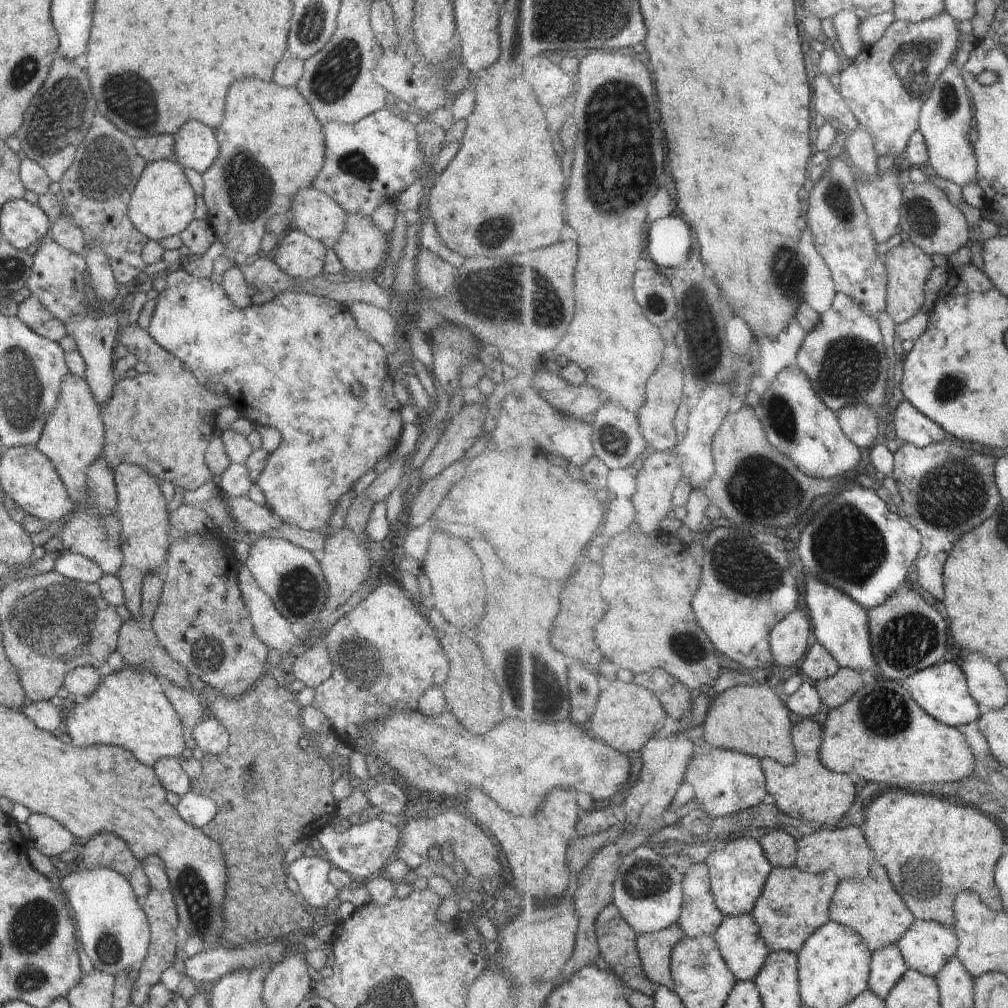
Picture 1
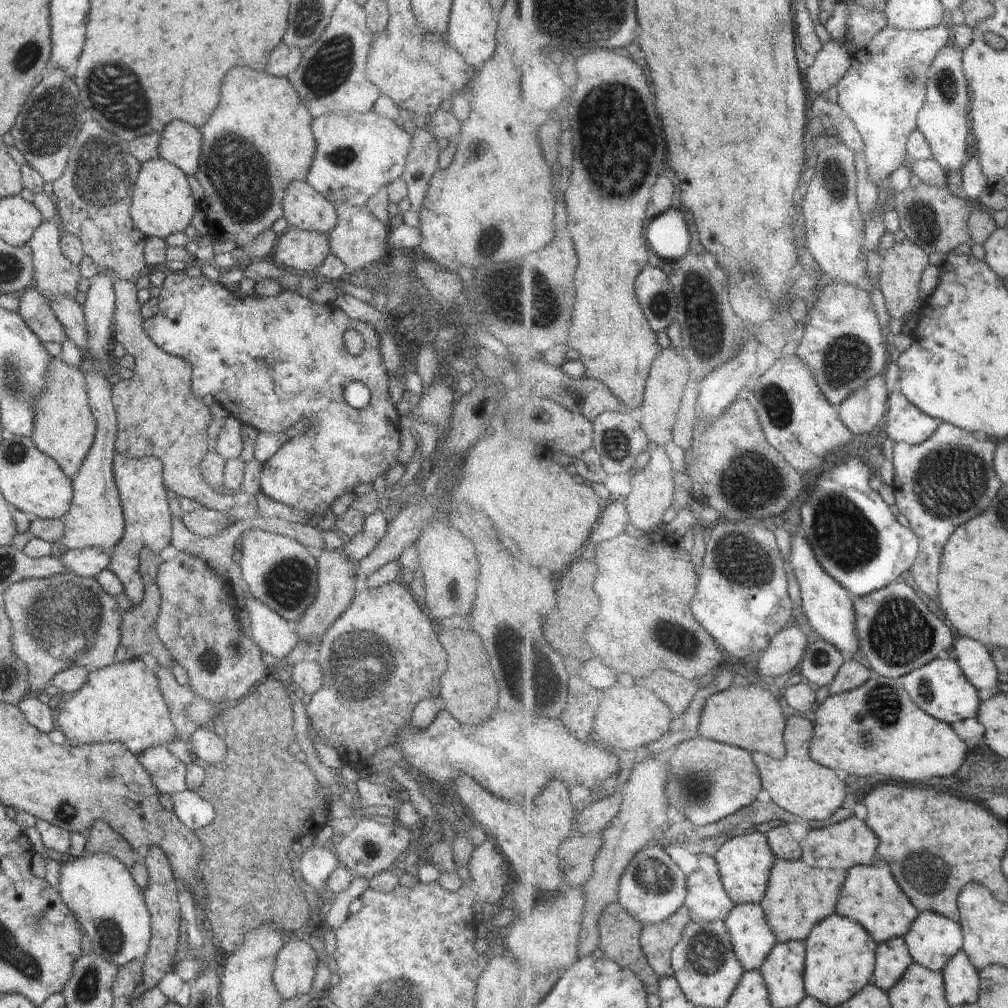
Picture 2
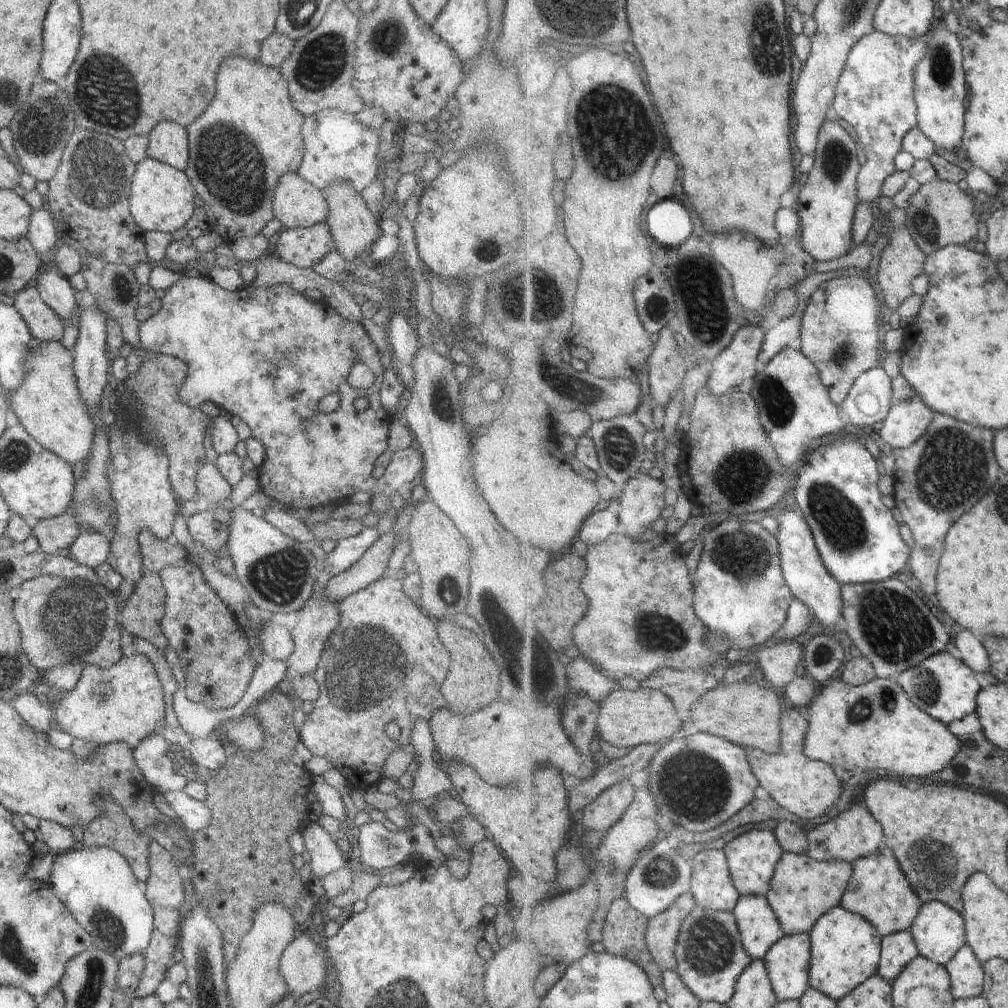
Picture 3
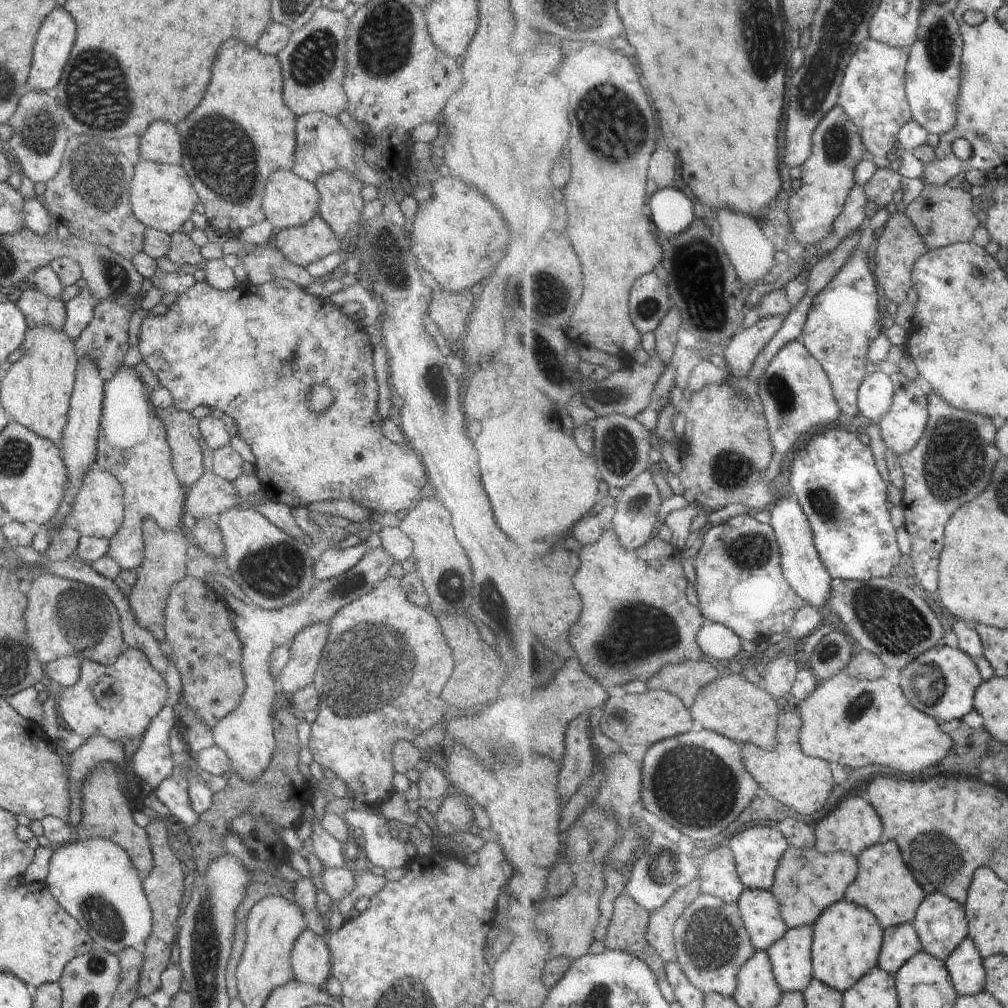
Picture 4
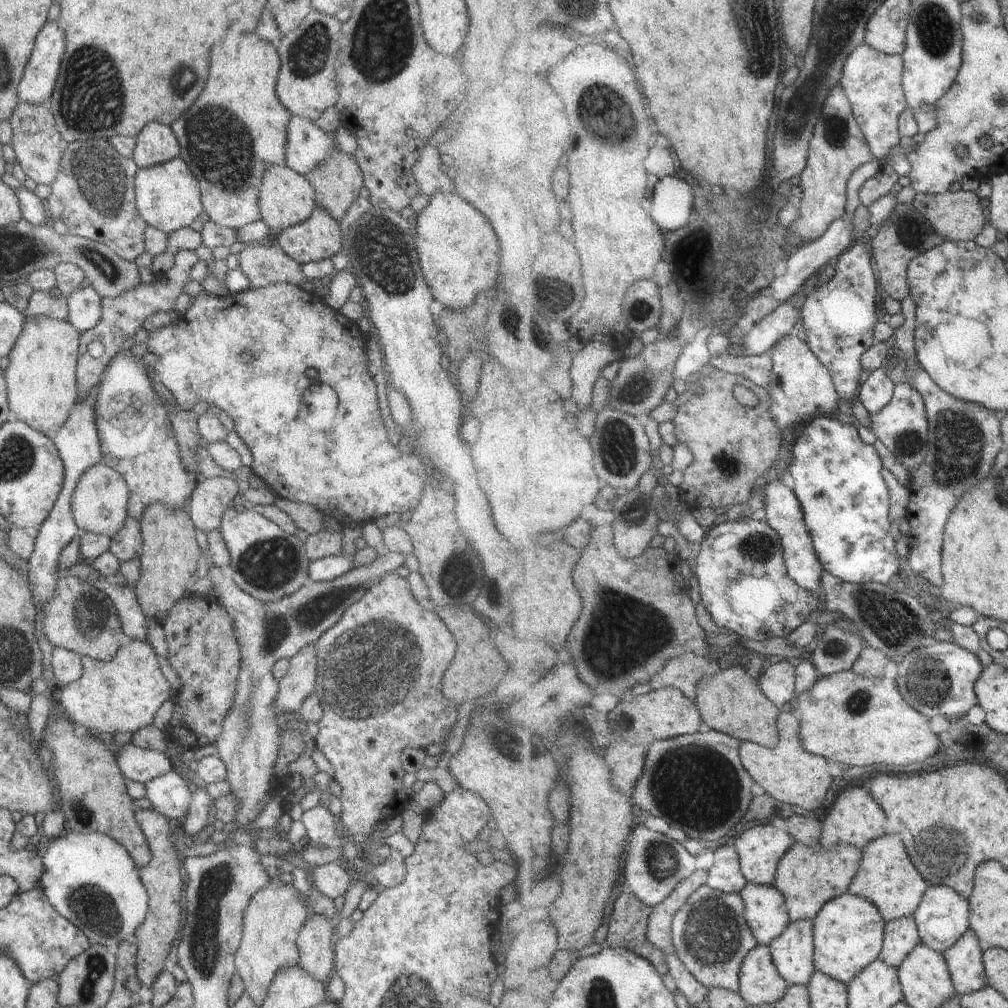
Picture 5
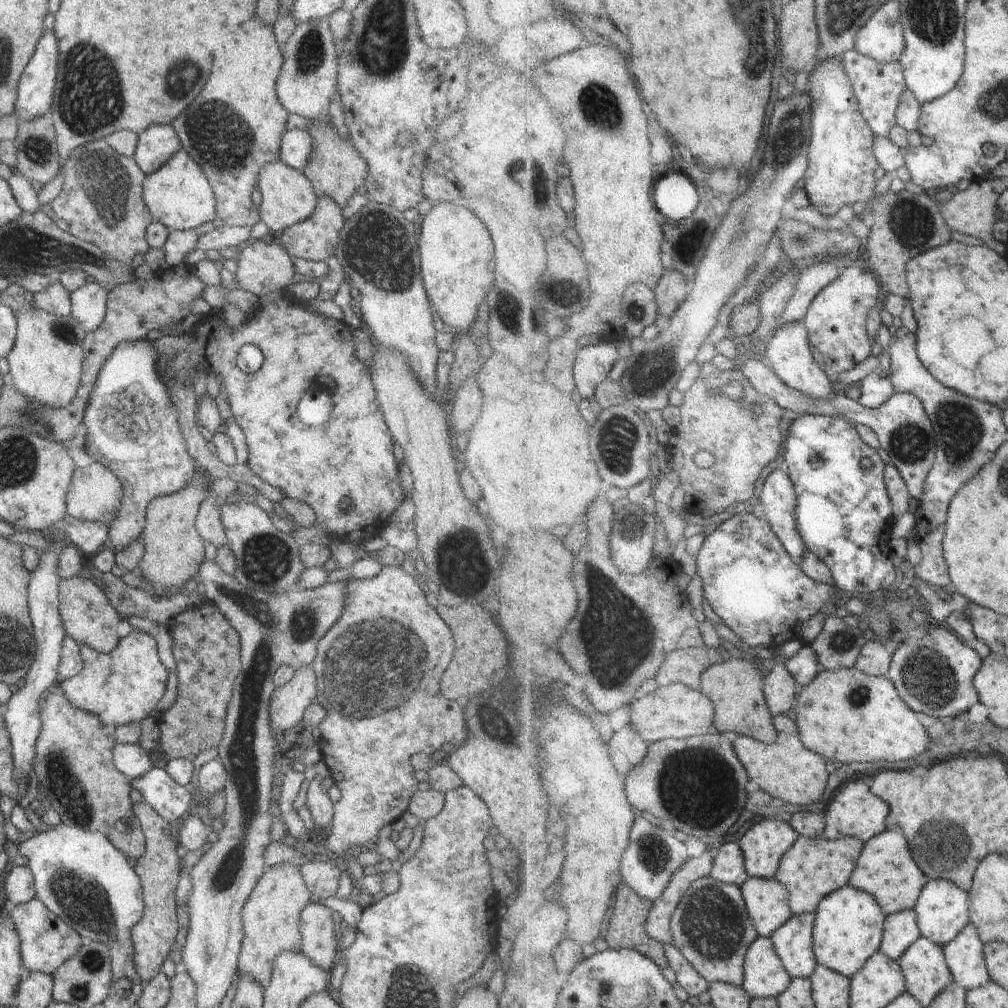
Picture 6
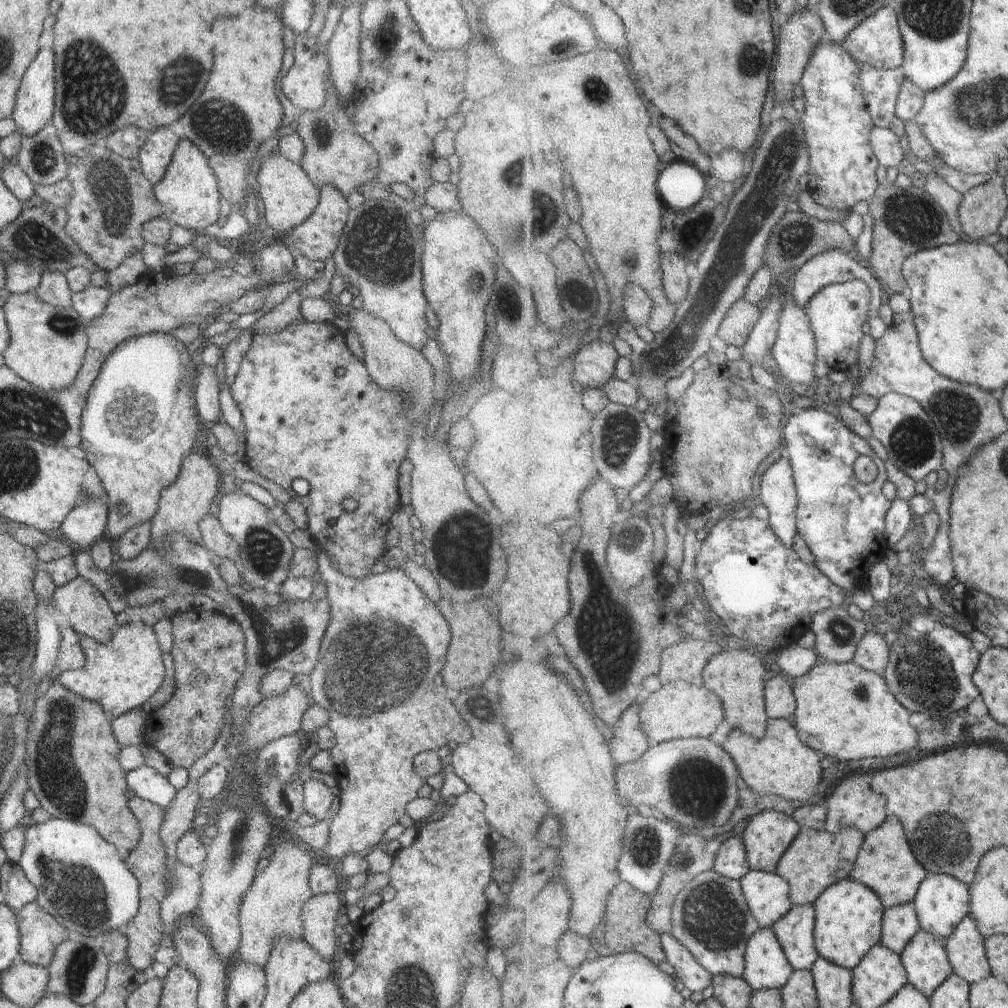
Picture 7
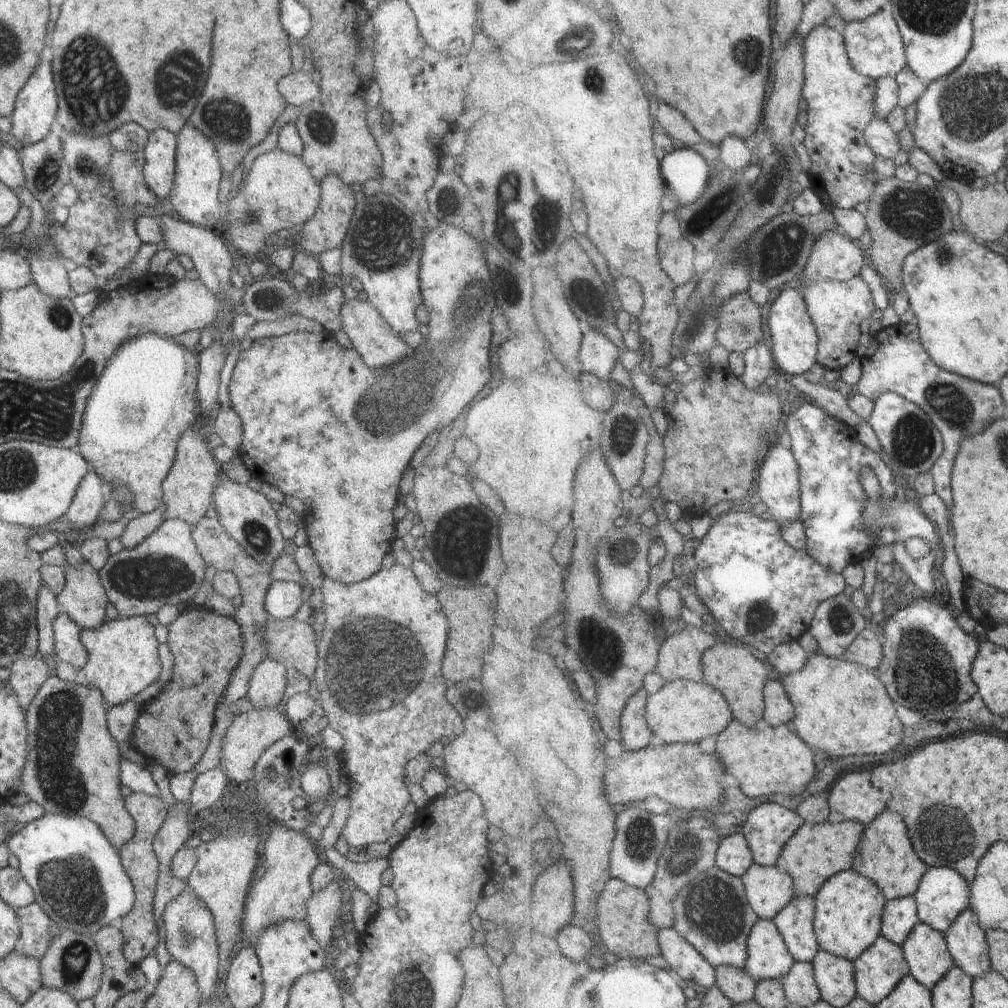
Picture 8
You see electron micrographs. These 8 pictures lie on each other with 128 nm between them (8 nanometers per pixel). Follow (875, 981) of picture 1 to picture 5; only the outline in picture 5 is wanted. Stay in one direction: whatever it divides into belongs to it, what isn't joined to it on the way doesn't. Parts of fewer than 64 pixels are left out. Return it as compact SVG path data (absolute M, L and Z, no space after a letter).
M915 915L892 920L887 922L885 946L881 958L890 966L899 968L922 943L923 935L919 934Z

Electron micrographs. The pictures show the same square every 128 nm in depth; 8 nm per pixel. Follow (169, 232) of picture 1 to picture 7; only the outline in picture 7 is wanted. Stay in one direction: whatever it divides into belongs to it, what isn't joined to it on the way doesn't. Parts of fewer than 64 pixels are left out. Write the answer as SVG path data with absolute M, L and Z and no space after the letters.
M182 138L172 155L172 160L166 169L164 178L153 184L154 196L162 206L162 217L171 226L182 226L186 230L197 231L218 222L220 214L220 192L216 174L202 150L194 146L188 138Z

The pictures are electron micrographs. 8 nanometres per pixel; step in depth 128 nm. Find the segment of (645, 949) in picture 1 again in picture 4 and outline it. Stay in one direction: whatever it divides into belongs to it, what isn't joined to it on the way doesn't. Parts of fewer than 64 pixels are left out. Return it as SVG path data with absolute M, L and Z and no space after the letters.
M700 877L691 885L684 886L684 890L680 889L662 909L652 913L649 940L667 963L678 961L676 924L684 912L696 902L702 889L703 883Z

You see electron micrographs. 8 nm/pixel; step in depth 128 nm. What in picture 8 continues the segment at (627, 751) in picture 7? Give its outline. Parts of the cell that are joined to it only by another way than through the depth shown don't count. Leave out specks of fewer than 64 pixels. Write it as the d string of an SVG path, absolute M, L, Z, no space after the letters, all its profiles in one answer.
M646 688L631 698L624 710L623 745L626 751L641 751L650 745L655 736L648 722L647 706L650 692Z

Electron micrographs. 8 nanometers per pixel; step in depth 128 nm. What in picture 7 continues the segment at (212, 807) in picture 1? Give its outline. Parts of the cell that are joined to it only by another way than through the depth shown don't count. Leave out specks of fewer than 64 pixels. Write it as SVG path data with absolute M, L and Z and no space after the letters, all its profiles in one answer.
M143 765L137 770L126 773L125 778L128 787L136 793L136 797L157 805L164 812L168 811L172 807L174 800L177 798L178 790L170 784L166 777L147 765Z

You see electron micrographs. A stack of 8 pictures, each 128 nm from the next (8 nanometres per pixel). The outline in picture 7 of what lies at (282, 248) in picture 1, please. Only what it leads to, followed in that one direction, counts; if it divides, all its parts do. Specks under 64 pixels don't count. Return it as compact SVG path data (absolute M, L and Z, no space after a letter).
M324 186L320 191L319 203L308 220L302 224L295 226L288 232L285 238L286 246L294 247L300 254L314 261L325 261L332 257L336 251L338 242L340 242L340 234L342 234L346 223L350 206L344 198L344 194L340 194L340 190L336 186Z

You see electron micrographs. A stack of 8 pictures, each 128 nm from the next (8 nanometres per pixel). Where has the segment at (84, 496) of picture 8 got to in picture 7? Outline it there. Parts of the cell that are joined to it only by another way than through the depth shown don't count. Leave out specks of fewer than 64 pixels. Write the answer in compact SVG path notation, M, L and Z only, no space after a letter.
M84 497L66 516L61 532L75 549L88 550L100 541L107 526L107 505Z

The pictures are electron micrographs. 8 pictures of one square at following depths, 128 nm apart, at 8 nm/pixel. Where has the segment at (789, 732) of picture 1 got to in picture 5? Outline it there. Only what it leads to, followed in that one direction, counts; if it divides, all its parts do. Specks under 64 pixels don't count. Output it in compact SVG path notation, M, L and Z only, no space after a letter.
M734 665L722 672L722 676L704 677L699 684L700 710L704 710L704 720L714 730L728 732L736 738L754 741L767 747L775 747L781 738L779 729L780 707L772 702L764 692L760 678L752 677L746 668Z

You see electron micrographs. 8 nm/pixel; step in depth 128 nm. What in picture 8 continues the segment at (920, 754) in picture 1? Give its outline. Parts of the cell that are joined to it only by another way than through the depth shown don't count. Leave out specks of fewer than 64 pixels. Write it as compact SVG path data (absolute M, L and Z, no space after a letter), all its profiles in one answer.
M818 650L815 656L810 655L810 661L805 670L798 674L784 675L782 681L784 686L787 686L788 696L796 705L797 717L792 725L813 748L818 746L833 756L886 754L886 752L894 752L906 736L906 726L898 716L896 702L888 694L886 684L874 674L871 668L858 662L852 662L845 657L832 658Z

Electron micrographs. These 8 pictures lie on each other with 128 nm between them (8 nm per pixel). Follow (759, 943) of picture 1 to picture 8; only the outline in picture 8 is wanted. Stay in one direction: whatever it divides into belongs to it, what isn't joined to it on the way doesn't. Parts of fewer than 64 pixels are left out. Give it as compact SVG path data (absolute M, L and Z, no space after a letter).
M755 863L743 879L754 910L764 920L775 920L795 900L795 879L778 865Z

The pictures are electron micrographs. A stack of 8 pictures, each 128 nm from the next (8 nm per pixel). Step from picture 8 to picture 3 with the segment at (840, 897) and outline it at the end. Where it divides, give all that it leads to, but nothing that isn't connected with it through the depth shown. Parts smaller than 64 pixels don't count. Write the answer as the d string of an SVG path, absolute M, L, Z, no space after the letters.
M836 908L834 912L825 914L811 932L811 986L839 1001L852 994L874 974L879 974L883 956L883 937L875 923L852 910Z

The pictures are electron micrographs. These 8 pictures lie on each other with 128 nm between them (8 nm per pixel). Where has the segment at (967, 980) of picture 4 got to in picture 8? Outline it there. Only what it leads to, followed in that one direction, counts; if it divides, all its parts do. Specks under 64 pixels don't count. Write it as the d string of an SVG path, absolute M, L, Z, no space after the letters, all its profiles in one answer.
M972 905L960 914L946 936L957 965L962 966L972 978L980 978L993 968L991 943Z

